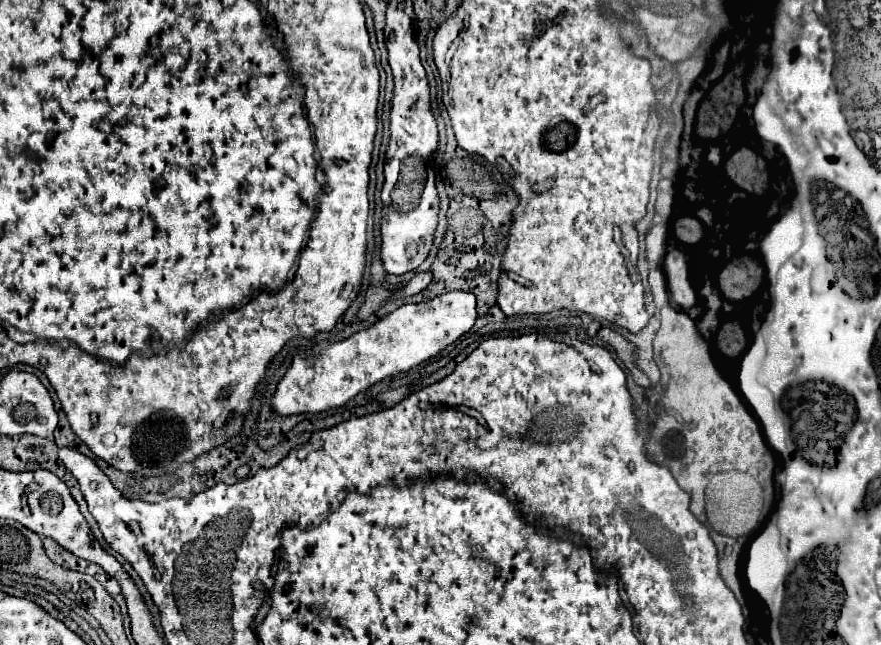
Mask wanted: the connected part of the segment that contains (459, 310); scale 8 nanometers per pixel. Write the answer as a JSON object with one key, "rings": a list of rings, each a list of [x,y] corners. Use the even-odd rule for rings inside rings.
{"rings":[[[465,291],[445,293],[417,305],[403,305],[373,323],[369,329],[353,333],[351,337],[329,345],[327,351],[319,353],[317,357],[295,355],[291,367],[287,369],[277,385],[275,395],[271,397],[271,409],[279,417],[289,417],[343,407],[349,399],[353,399],[359,391],[365,391],[373,383],[429,361],[449,343],[467,333],[473,327],[475,319],[475,295]],[[305,359],[311,365],[305,365]]]}

